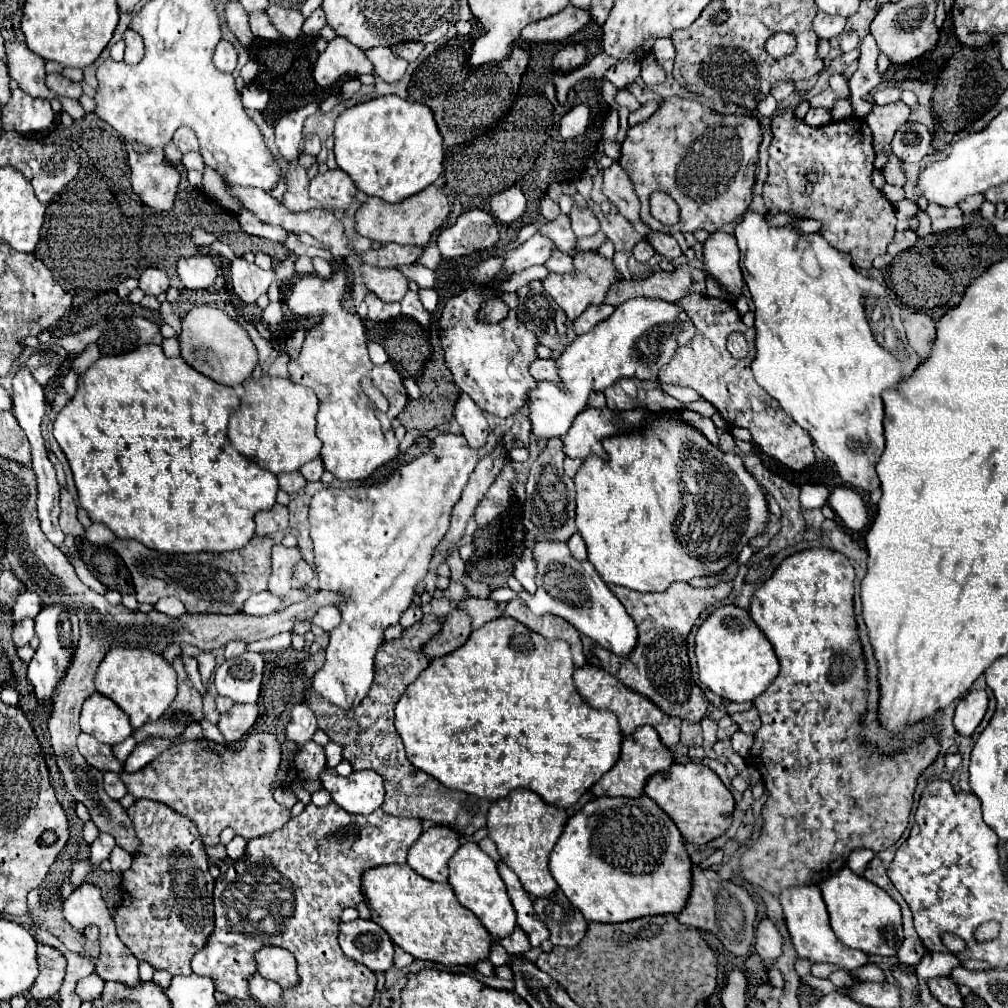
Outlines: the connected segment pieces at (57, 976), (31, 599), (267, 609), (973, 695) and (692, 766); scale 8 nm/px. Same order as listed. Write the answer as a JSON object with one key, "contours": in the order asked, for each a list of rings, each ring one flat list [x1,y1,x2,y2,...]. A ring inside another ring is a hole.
{"contours":[[[38,944,38,968,40,968,40,976,36,978,30,990,32,996,34,998,56,996,66,974,66,956,52,946]],[[22,592,22,596,14,606,14,625,24,618,36,618,40,608,42,608,42,600,38,596,34,596,32,592]],[[266,590,266,592,260,592,260,594,250,596,246,600,242,612,256,614,256,616,260,616,260,614,272,614,272,612,280,610,282,604,284,604,284,596,278,598,276,594,270,594,270,590]],[[970,690,956,706,954,712,954,728,962,736,970,736,980,720,984,718,988,708,988,696,984,690]],[[698,762,674,764,662,774,654,774,646,780,644,794,650,796,678,826,684,842,706,844,724,834,732,822,734,798,720,778]]]}

